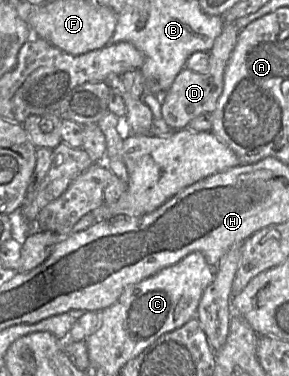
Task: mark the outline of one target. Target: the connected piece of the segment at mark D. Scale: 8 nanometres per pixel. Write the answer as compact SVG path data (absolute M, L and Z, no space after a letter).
M223 22L221 34L214 40L214 44L209 53L208 69L204 73L196 73L187 68L183 68L175 78L170 89L161 94L162 118L174 130L186 129L189 123L201 114L212 113L217 105L218 99L223 90L224 71L231 53L236 45L238 34L233 22Z

